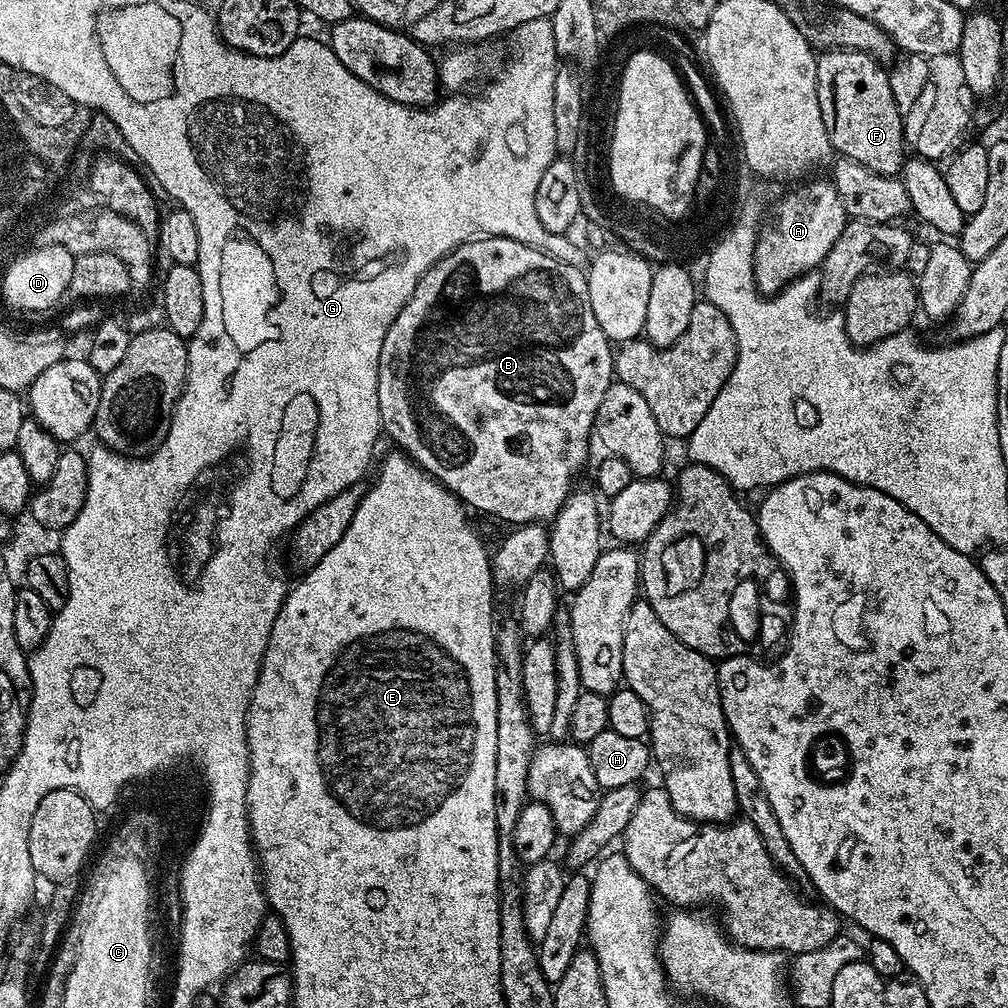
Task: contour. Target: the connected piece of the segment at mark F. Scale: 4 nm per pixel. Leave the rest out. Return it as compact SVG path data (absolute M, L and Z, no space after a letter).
M824 50L816 57L818 106L833 149L878 174L899 177L906 159L904 117L894 102L889 75L881 61L862 52Z

